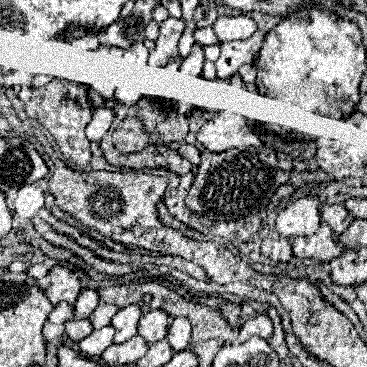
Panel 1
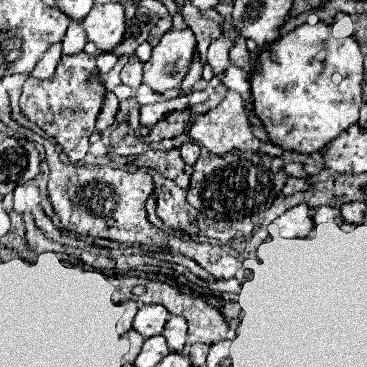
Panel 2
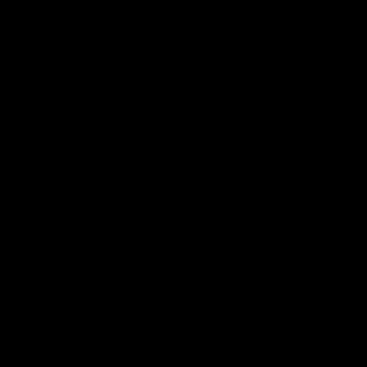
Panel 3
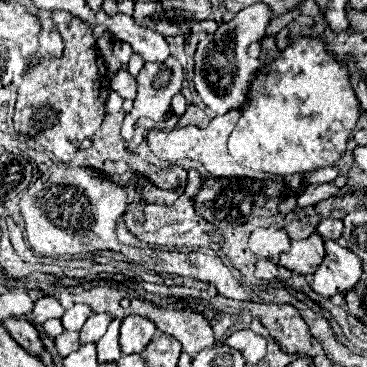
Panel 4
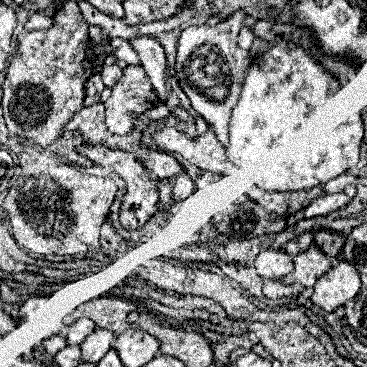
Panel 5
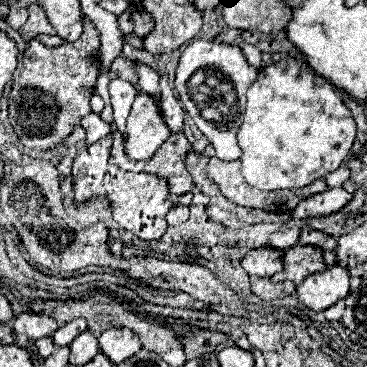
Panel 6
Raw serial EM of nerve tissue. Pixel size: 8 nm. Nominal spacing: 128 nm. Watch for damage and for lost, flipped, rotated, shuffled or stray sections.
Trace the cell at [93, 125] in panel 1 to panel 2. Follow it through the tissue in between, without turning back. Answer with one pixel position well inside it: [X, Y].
[107, 117]

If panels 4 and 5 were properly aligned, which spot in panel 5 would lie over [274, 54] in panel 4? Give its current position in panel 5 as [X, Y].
[265, 43]

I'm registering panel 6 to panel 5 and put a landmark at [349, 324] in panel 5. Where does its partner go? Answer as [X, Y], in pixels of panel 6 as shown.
[344, 318]

